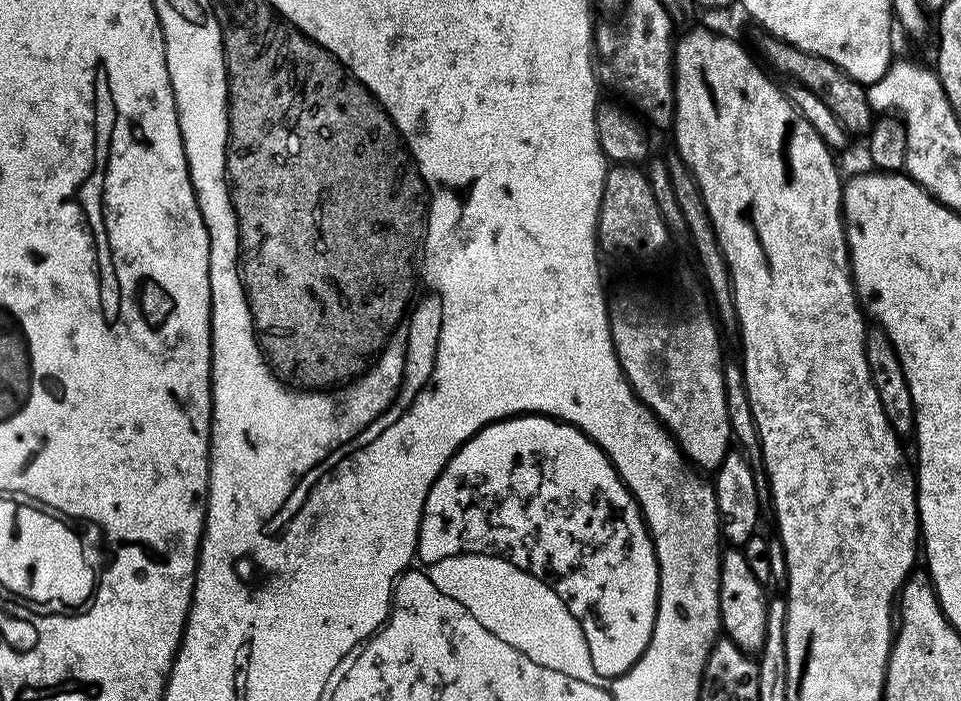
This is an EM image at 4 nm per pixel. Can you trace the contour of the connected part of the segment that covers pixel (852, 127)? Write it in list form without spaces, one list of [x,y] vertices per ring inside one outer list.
[[[761,35],[760,52],[764,55],[763,63],[769,69],[777,68],[784,76],[789,76],[789,81],[806,86],[806,90],[814,90],[822,102],[838,118],[838,122],[848,129],[853,137],[867,137],[872,131],[874,123],[874,105],[868,101],[865,85],[859,84],[854,78],[850,78],[837,64],[830,62],[821,56],[815,56],[812,52],[802,50],[790,42],[786,42],[777,36]]]

